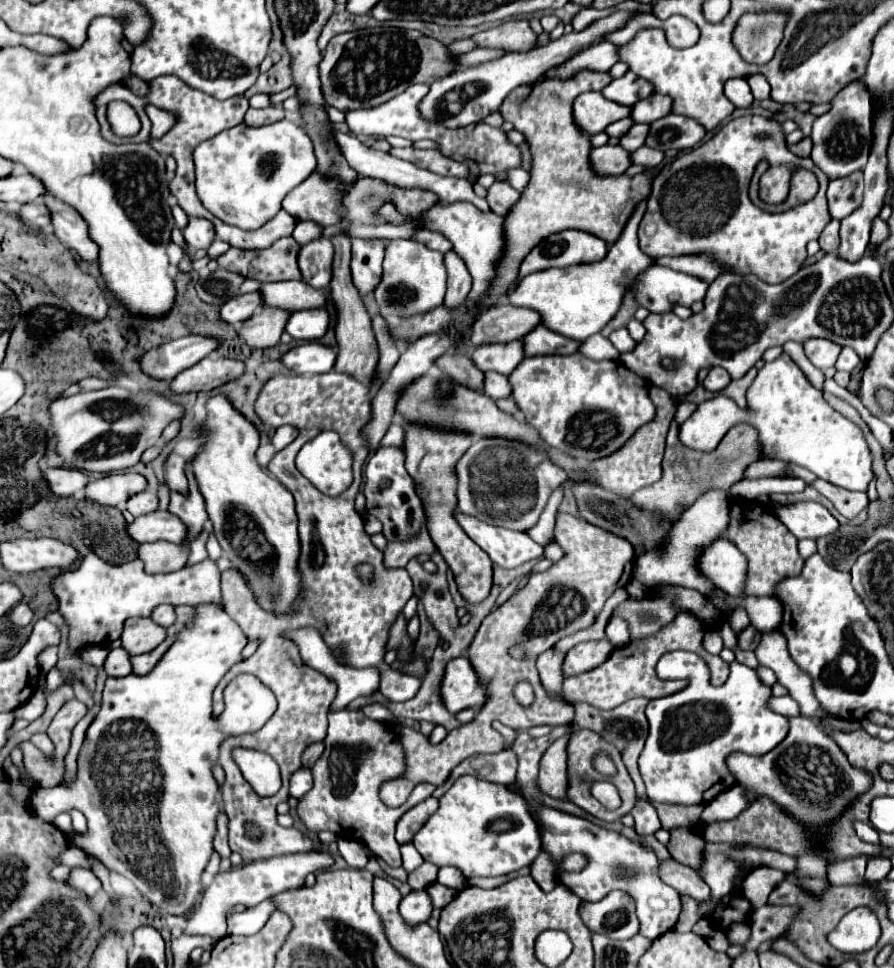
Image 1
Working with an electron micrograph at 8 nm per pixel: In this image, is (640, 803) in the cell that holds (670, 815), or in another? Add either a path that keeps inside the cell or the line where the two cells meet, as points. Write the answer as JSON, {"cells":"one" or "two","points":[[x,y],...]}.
{"cells":"two","points":[[654,803],[662,827]]}

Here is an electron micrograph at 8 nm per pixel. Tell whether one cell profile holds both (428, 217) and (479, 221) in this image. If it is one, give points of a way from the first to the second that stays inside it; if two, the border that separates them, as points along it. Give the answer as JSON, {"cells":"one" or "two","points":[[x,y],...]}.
{"cells":"one","points":[[455,209]]}

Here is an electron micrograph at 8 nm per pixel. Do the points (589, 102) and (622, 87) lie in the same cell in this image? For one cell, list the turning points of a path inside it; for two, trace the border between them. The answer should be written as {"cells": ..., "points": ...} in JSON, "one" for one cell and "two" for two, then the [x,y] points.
{"cells":"two","points":[[600,91],[600,93],[607,100],[612,100],[613,102],[617,102],[617,104],[624,104],[625,106],[631,107]]}

